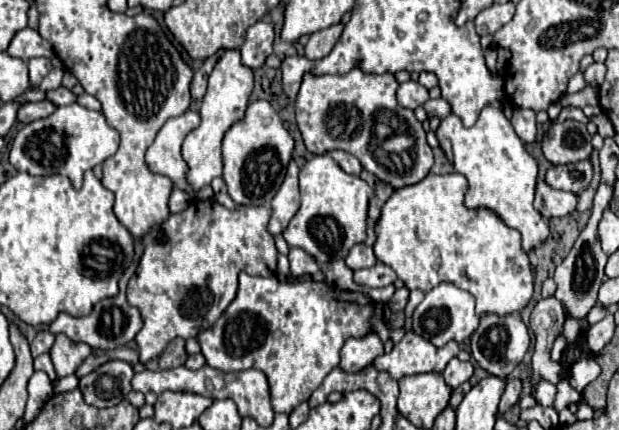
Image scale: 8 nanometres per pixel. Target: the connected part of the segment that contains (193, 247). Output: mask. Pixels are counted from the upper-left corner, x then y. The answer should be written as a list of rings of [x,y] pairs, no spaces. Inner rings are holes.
[[[191,200],[183,212],[171,214],[163,222],[161,228],[165,230],[169,242],[159,244],[149,240],[145,244],[145,252],[127,286],[127,300],[131,306],[139,308],[145,322],[141,332],[135,336],[139,346],[139,360],[143,364],[161,356],[161,352],[165,352],[169,346],[169,340],[175,340],[177,336],[183,340],[195,338],[205,328],[211,328],[221,312],[225,312],[225,308],[235,300],[239,288],[237,276],[241,270],[251,276],[275,276],[277,248],[273,244],[273,236],[267,232],[267,222],[269,208],[265,206],[237,206],[235,210],[229,210],[217,200]]]

